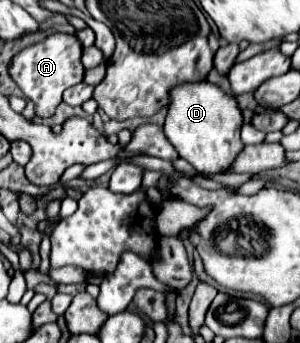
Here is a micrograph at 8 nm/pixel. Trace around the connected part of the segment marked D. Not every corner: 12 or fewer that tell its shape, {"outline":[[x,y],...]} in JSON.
{"outline":[[207,81],[171,91],[165,137],[201,177],[244,147],[235,97]]}

